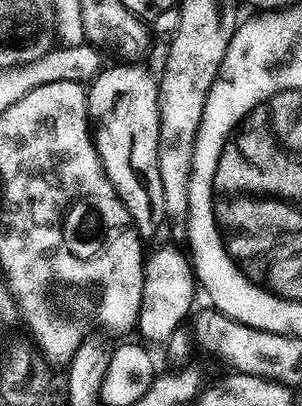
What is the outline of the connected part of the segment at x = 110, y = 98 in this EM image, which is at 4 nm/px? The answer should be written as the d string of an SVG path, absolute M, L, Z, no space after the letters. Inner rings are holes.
M116 64L100 71L86 91L96 152L136 231L148 238L166 224L162 210L162 178L158 175L160 81L157 73L140 64Z

